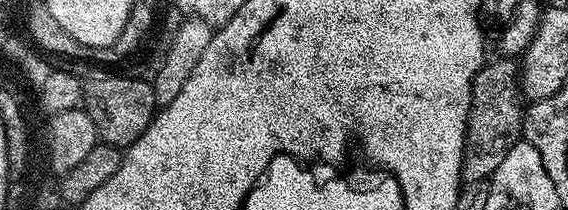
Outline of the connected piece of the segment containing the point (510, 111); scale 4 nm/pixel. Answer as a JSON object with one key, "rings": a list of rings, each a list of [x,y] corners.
{"rings":[[[498,57],[496,59],[494,63],[485,62],[472,82],[472,104],[468,114],[468,128],[464,138],[464,156],[460,174],[461,180],[468,185],[480,185],[491,179],[494,169],[502,165],[506,153],[510,153],[510,149],[514,149],[514,145],[522,139],[525,113],[525,108],[520,107],[520,103],[522,104],[522,71],[515,58]]]}

